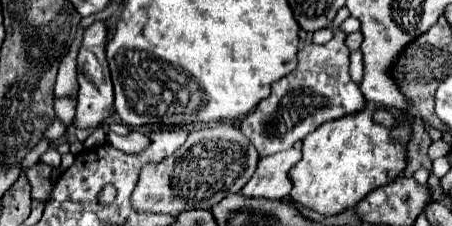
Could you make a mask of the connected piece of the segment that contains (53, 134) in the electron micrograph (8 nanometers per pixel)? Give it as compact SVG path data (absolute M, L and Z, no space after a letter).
M56 117L56 119L54 119L54 125L50 125L50 129L46 131L46 139L50 139L50 141L58 141L64 133L66 133L66 125Z

